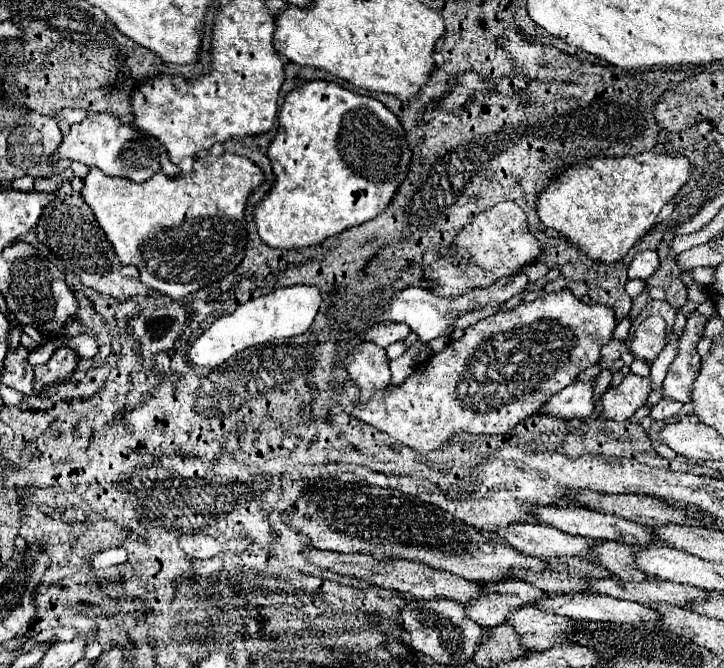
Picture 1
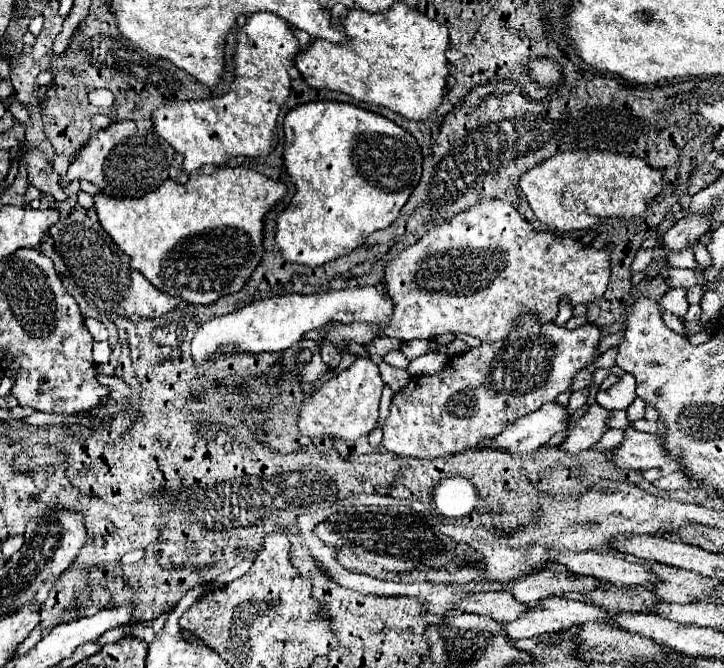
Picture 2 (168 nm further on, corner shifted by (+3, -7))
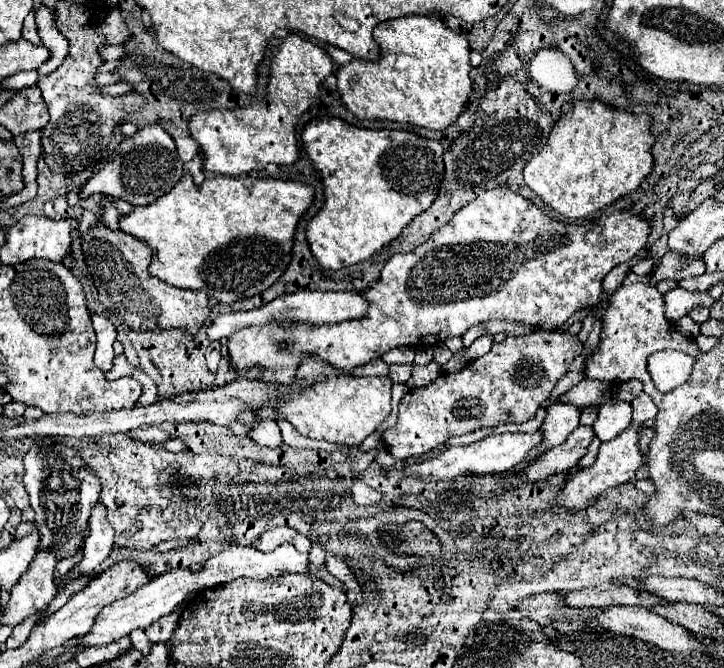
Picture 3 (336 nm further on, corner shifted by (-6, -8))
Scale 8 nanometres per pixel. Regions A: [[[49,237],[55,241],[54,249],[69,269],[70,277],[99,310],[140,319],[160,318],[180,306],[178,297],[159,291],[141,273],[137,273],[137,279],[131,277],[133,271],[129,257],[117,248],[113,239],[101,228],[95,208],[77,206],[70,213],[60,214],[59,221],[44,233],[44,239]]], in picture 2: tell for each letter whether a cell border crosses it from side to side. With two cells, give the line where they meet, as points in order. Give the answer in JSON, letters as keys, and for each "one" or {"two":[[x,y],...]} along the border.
{"A":"one"}

